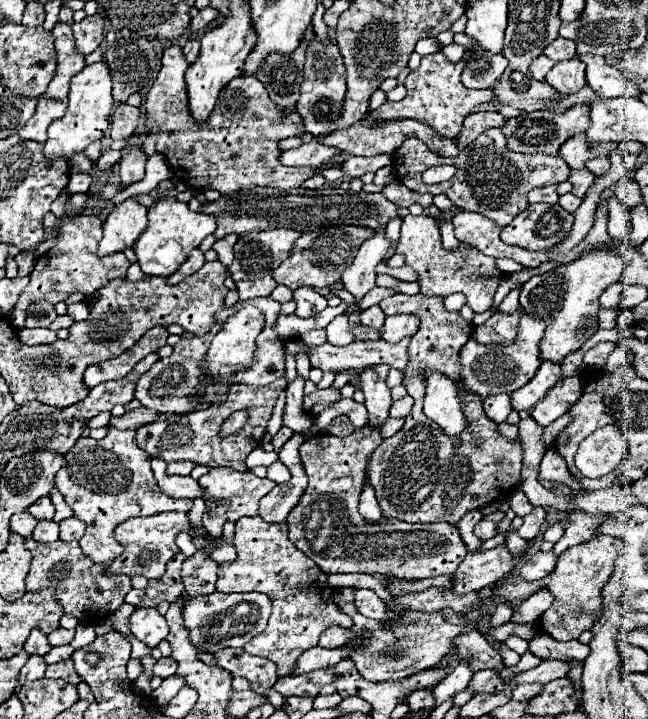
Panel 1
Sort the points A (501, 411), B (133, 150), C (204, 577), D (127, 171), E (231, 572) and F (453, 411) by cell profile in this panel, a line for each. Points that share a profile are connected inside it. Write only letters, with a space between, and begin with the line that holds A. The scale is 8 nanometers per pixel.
A
B D
C
E
F

